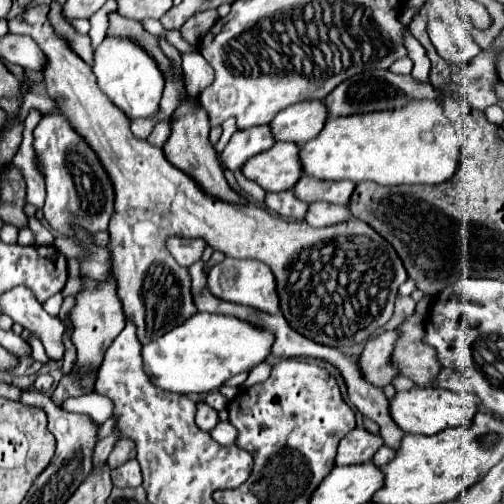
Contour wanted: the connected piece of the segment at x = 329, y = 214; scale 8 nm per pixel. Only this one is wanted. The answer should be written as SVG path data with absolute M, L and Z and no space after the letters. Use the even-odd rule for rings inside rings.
M315 202L309 206L309 212L305 216L305 222L311 226L331 226L351 220L353 214L347 206L327 204L327 202Z

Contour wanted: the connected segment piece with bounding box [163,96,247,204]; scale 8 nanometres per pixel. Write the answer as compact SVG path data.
M185 96L179 104L179 108L173 112L175 116L175 124L171 124L171 136L167 138L167 144L163 144L163 152L165 158L179 170L183 170L185 174L189 174L191 178L195 178L195 182L209 192L211 196L219 196L221 200L229 200L233 204L245 204L247 200L241 198L225 180L223 176L223 168L219 166L217 160L217 152L209 142L209 120L207 120L207 112L203 112L203 106L199 104L199 108L195 108L195 104L189 102L191 98Z

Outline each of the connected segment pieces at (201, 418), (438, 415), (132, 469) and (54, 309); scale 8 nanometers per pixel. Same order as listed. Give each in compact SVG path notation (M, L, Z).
M199 402L199 404L197 404L197 416L195 416L195 422L197 422L197 426L199 426L201 430L209 432L209 430L219 422L219 418L217 418L217 412L215 412L209 404Z
M413 386L411 390L397 392L393 398L389 398L389 414L393 422L403 432L411 432L411 434L437 434L445 428L469 426L475 412L477 412L477 396L469 392L455 394L449 390L441 390L441 388Z
M129 460L123 466L111 470L113 486L117 488L135 488L141 486L141 468L137 460Z
M59 292L52 297L50 297L46 302L43 303L43 308L51 316L58 316L60 308L62 306L63 296Z

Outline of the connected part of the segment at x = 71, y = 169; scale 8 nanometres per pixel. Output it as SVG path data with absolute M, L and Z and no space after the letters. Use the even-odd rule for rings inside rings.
M45 114L33 134L33 148L41 160L47 184L43 214L49 226L69 238L75 228L87 228L87 232L107 230L113 214L113 186L95 152L83 144L83 138L71 130L69 122L61 114Z

